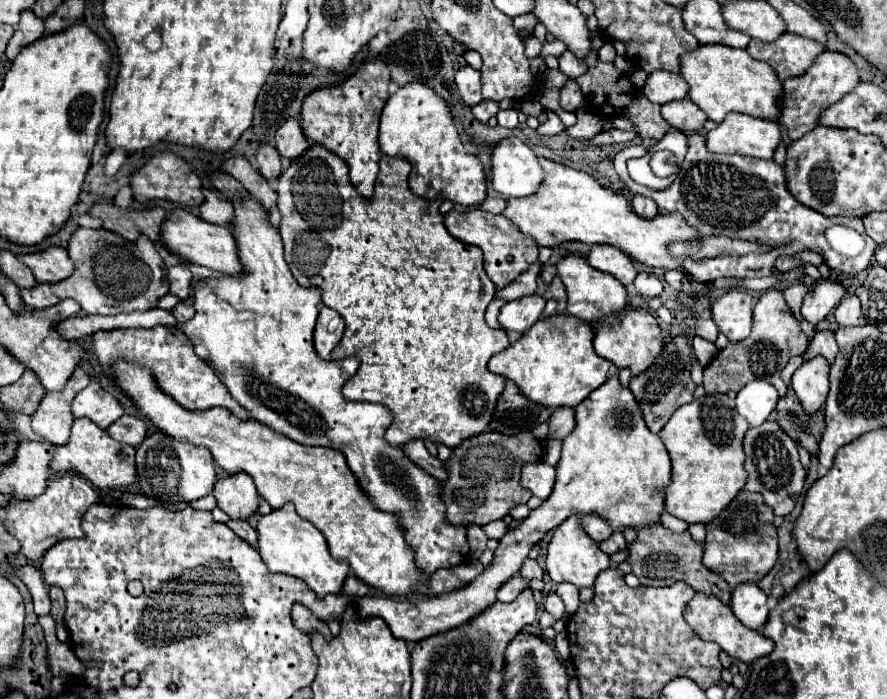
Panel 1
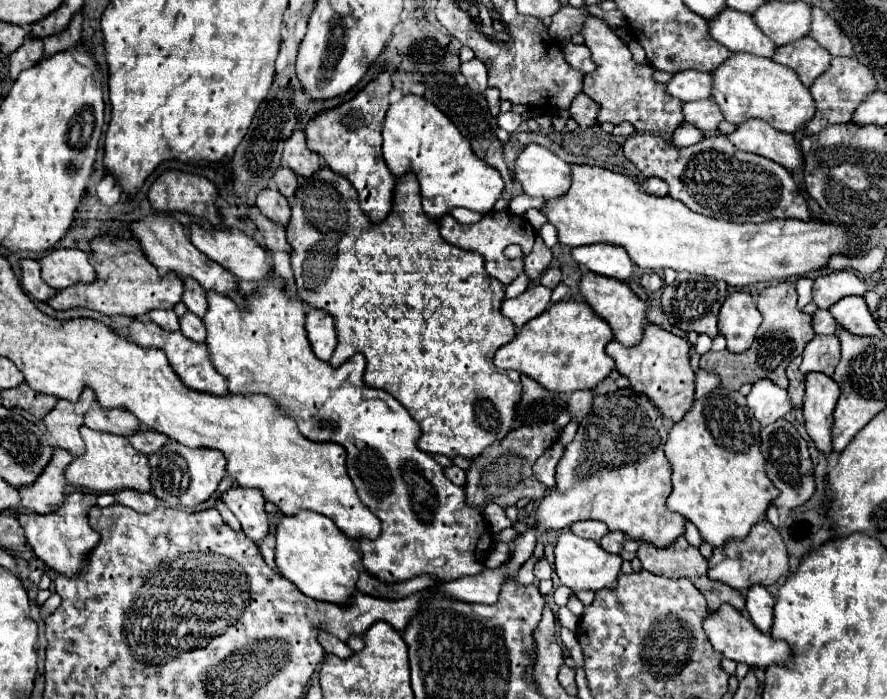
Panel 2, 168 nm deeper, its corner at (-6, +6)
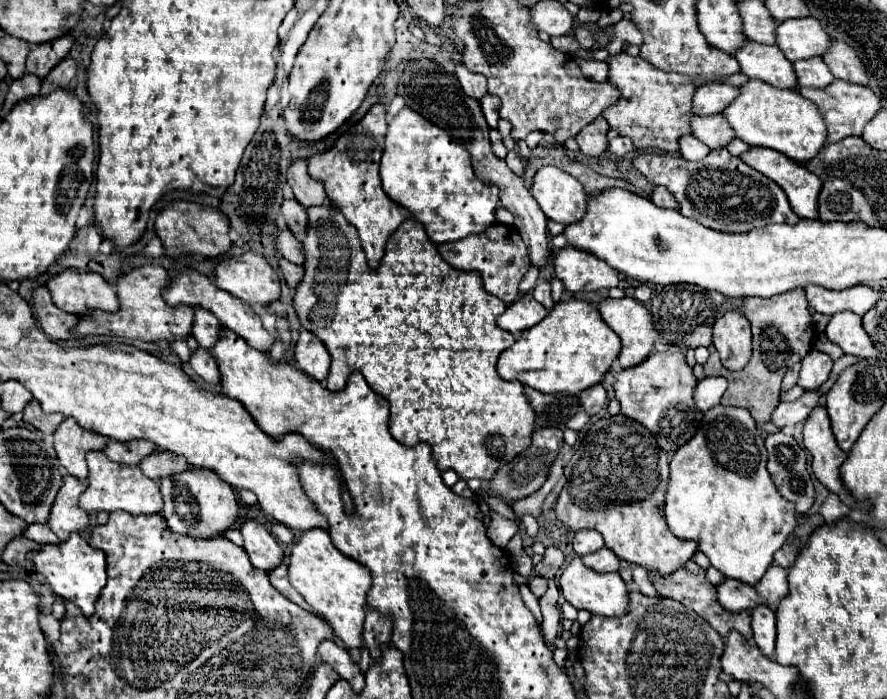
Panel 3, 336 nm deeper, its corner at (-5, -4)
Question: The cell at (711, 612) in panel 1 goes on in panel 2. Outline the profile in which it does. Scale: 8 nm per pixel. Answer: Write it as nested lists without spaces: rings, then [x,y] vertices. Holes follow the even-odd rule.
[[[723,604],[717,612],[713,612],[705,622],[705,632],[709,636],[709,642],[713,644],[713,648],[717,652],[721,652],[725,658],[735,660],[735,662],[743,662],[749,666],[775,666],[775,664],[785,664],[789,660],[789,656],[793,654],[789,650],[789,644],[783,640],[773,640],[769,634],[763,634],[755,628],[755,624],[745,618],[741,612],[737,612],[735,608],[731,608],[729,604]]]

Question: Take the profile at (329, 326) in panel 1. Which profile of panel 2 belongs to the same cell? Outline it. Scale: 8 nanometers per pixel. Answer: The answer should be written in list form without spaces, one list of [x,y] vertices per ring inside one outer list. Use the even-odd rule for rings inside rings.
[[[309,308],[307,318],[305,318],[305,330],[307,330],[313,354],[319,360],[327,362],[335,350],[335,344],[337,344],[333,318],[329,314],[325,314],[323,310]]]

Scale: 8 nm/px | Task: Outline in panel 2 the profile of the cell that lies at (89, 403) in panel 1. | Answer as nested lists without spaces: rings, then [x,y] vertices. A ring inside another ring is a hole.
[[[97,402],[87,412],[85,426],[93,428],[93,430],[99,430],[99,432],[109,432],[109,434],[125,436],[125,438],[131,436],[131,434],[135,434],[141,428],[139,420],[131,412],[125,412],[121,408],[101,410]]]

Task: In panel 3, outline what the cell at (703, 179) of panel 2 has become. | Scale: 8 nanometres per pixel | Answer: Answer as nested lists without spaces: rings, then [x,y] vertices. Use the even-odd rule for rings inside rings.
[[[726,148],[712,150],[704,160],[690,162],[666,152],[640,152],[632,160],[634,168],[646,176],[650,184],[664,184],[676,198],[682,216],[694,218],[706,228],[720,232],[748,232],[768,224],[796,224],[800,216],[792,210],[784,190],[756,172]]]

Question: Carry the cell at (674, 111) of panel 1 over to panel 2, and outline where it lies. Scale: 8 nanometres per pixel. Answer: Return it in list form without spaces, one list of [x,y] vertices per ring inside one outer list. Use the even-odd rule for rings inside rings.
[[[713,98],[687,102],[683,106],[683,114],[685,114],[685,122],[697,126],[703,134],[713,134],[719,128],[719,124],[723,122],[723,114],[717,108]]]

